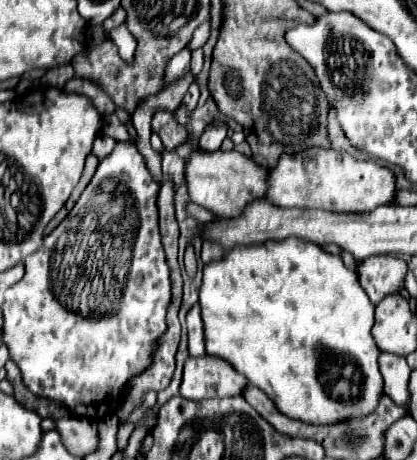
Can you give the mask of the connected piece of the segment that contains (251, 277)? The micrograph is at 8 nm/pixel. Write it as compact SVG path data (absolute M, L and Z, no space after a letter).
M295 237L235 247L225 259L205 265L199 305L203 309L205 351L229 361L249 383L265 391L285 417L331 425L331 421L347 421L347 417L367 417L379 403L383 395L377 363L381 351L371 337L375 305L339 255L325 253L319 245Z

